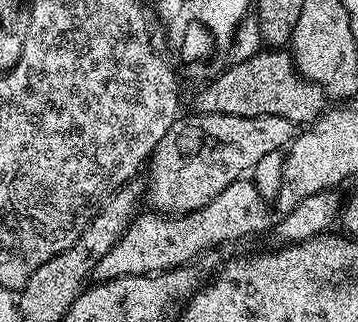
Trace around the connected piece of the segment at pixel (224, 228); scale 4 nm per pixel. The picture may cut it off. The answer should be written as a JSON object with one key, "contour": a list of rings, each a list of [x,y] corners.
{"contour":[[[245,177],[232,182],[202,209],[187,215],[168,216],[153,211],[137,214],[110,252],[98,261],[92,275],[97,282],[104,282],[120,276],[159,274],[187,266],[204,251],[222,243],[273,230],[288,215],[284,207],[275,201],[271,207],[269,200],[260,195],[253,180]]]}

